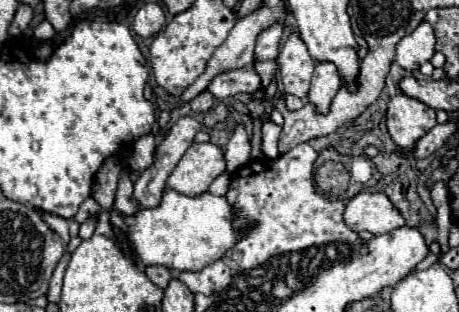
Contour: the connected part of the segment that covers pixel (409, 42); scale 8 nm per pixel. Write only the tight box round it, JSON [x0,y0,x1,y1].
[396,23,434,71]

